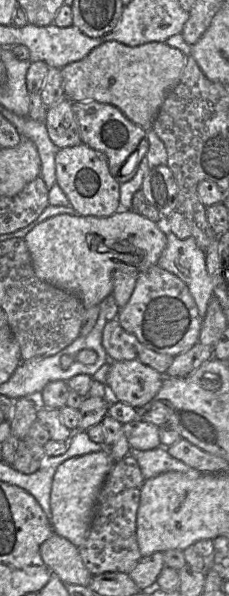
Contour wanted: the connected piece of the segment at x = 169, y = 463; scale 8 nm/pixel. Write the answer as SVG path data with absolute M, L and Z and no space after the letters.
M163 446L146 451L132 451L132 453L134 453L145 480L169 471L186 473L190 478L198 478L206 473L172 457Z

